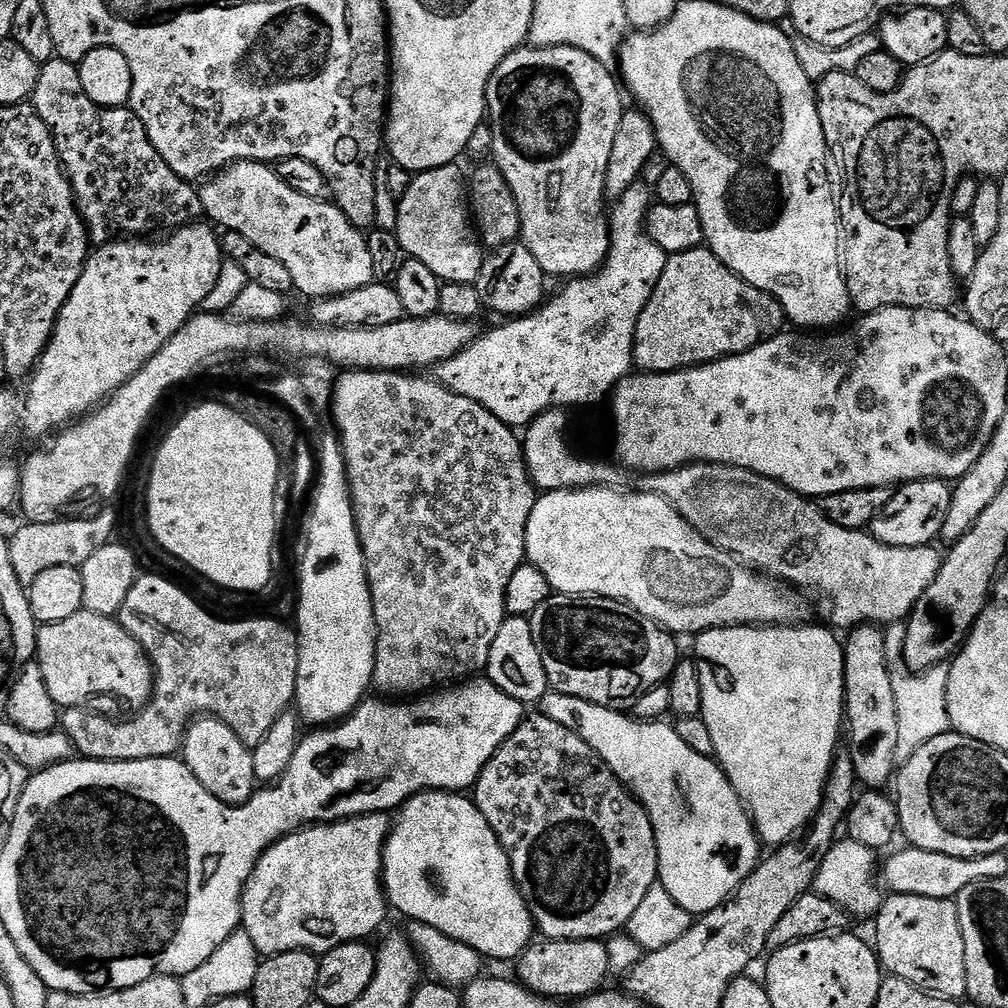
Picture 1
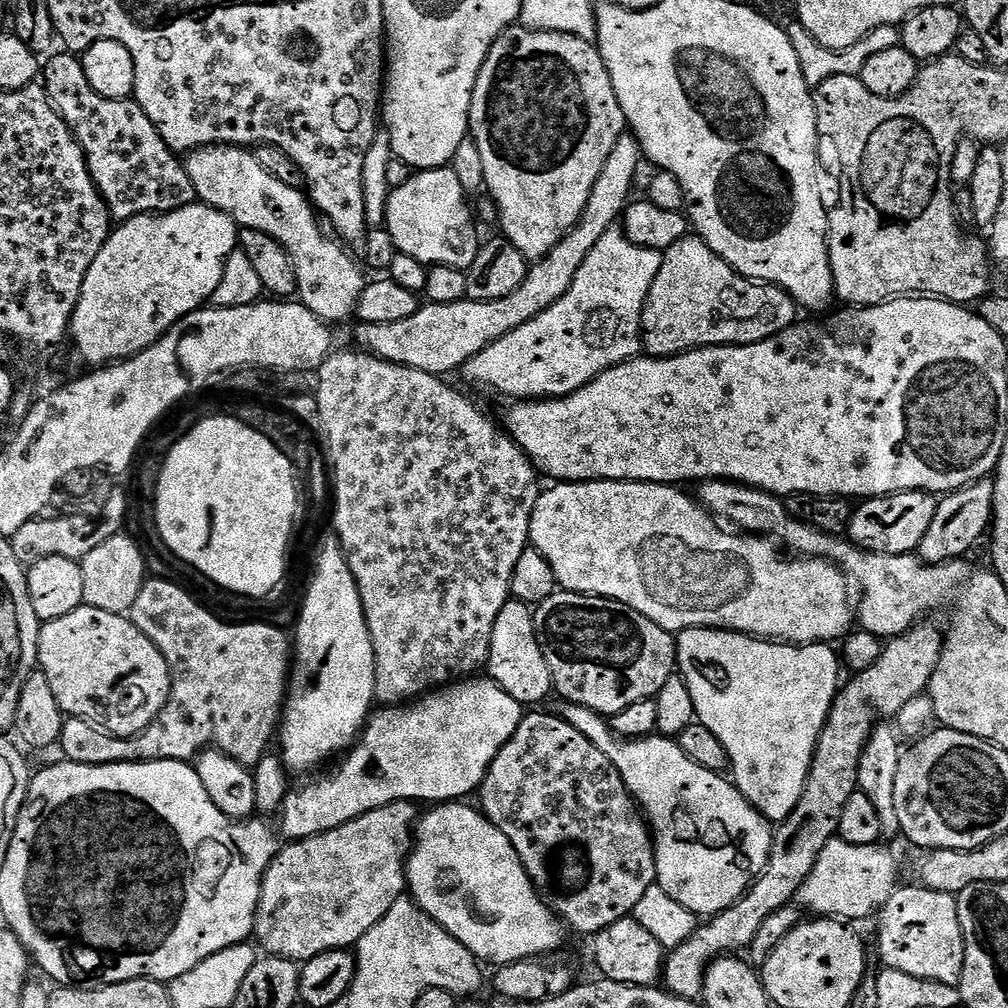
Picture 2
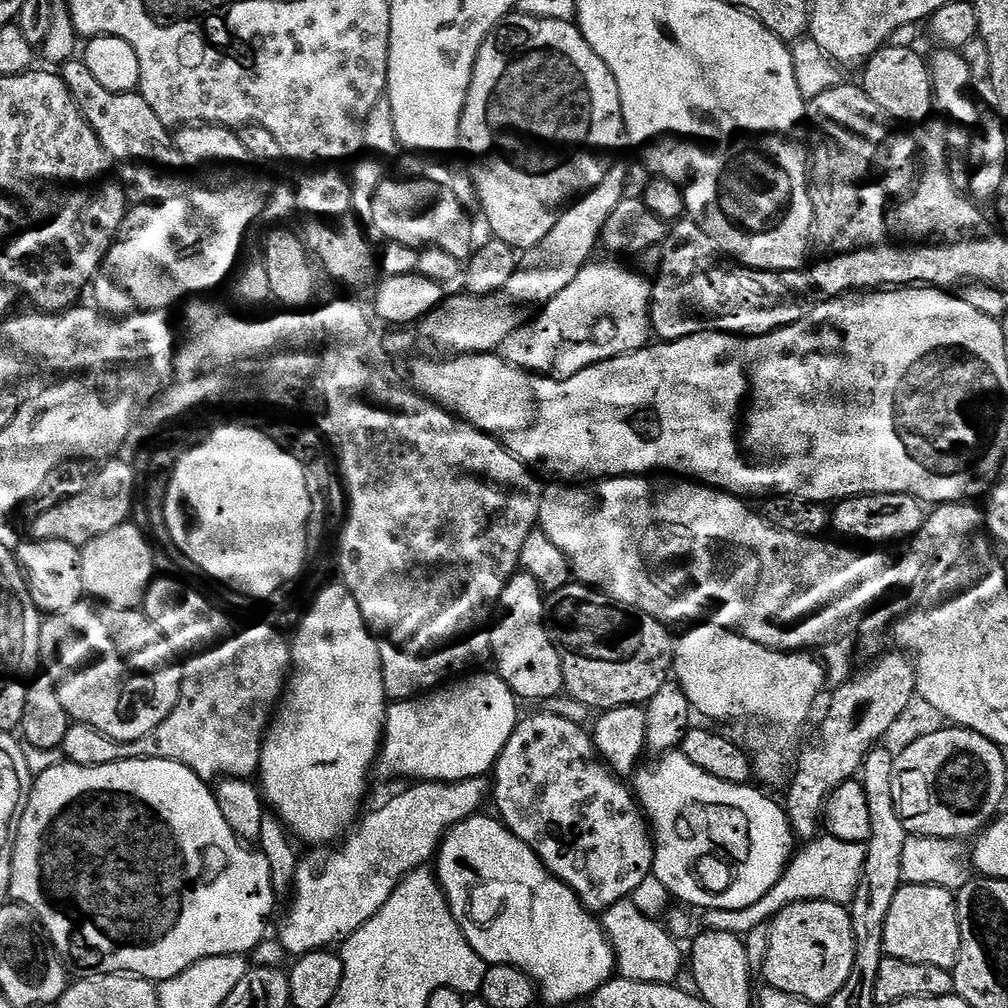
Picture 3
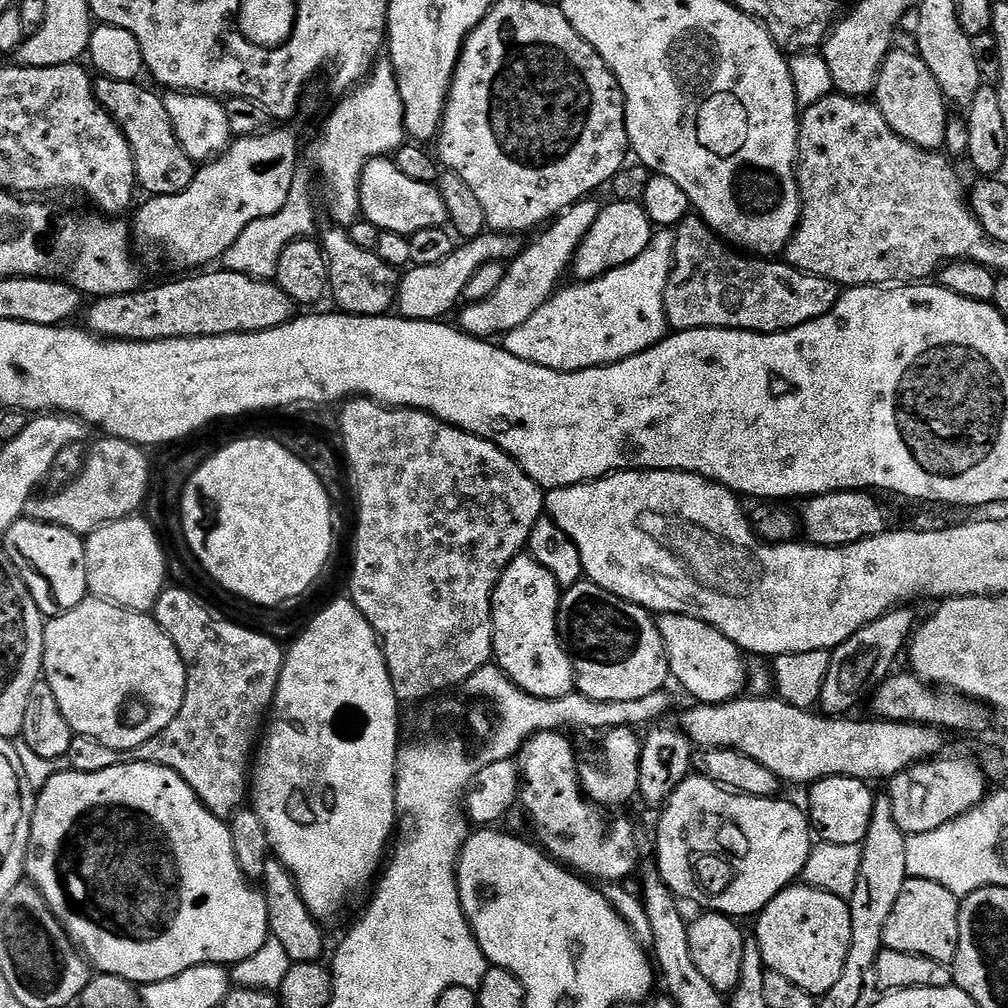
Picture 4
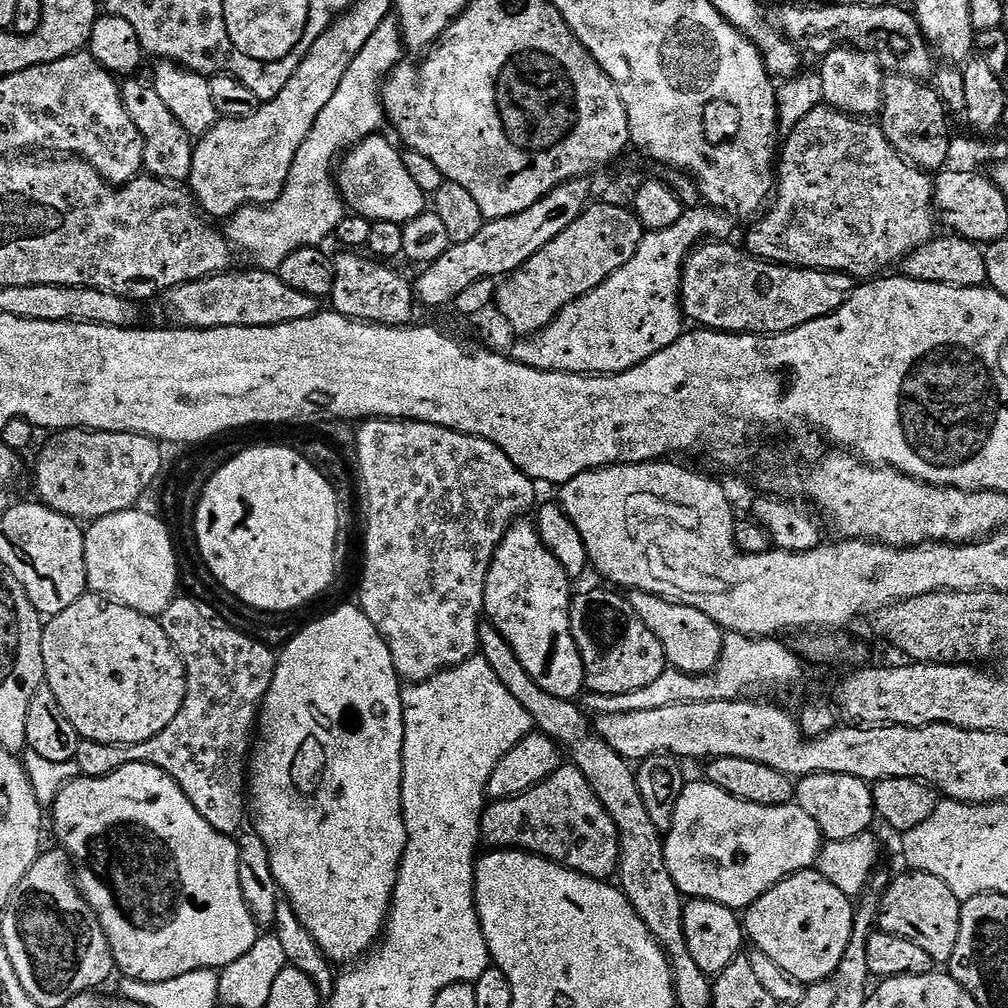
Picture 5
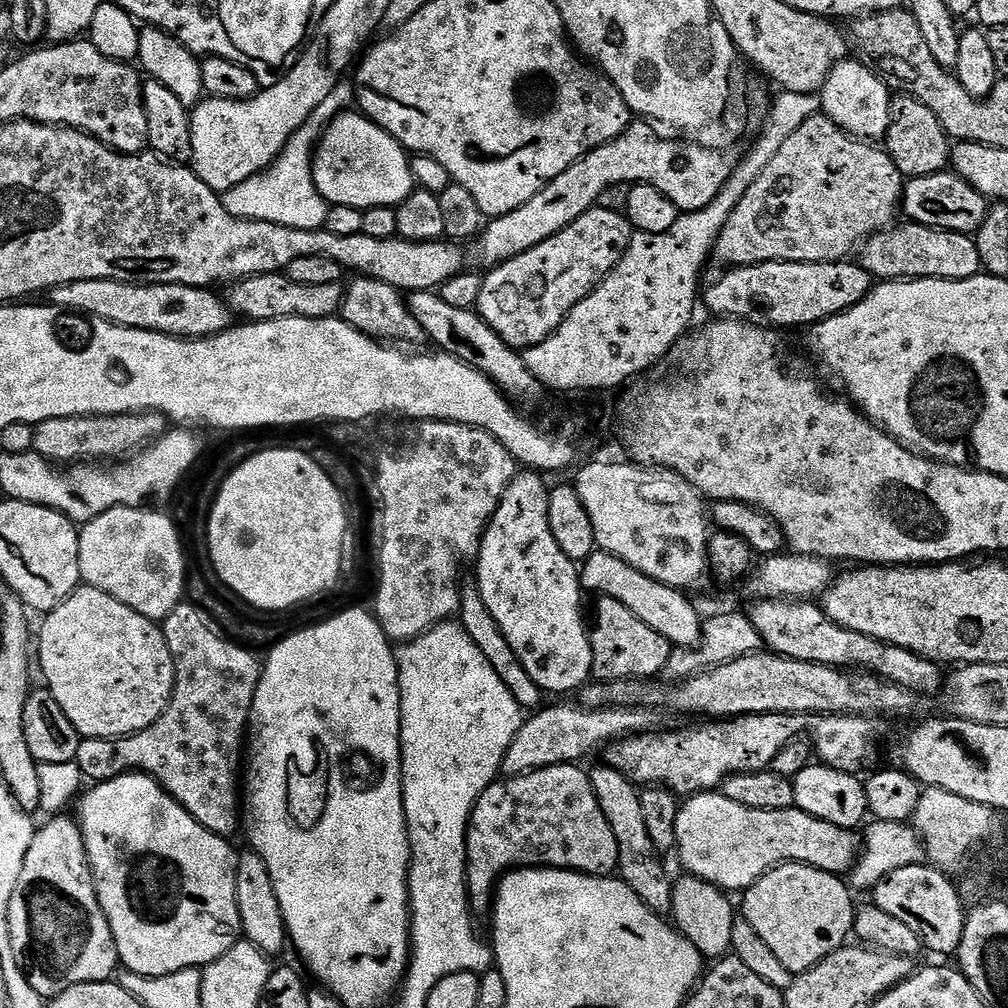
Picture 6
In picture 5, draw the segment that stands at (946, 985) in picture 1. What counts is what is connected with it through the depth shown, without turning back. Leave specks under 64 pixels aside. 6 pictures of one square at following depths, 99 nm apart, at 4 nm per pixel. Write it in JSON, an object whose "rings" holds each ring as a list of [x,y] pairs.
{"rings":[[[905,871],[905,876],[900,876],[892,884],[892,889],[880,901],[880,918],[878,921],[879,931],[888,932],[891,936],[906,938],[914,942],[937,965],[947,965],[948,959],[954,954],[954,946],[958,946],[958,926],[960,925],[960,905],[962,901],[954,898],[954,890],[942,882],[942,878],[934,878],[934,874],[925,872]]]}

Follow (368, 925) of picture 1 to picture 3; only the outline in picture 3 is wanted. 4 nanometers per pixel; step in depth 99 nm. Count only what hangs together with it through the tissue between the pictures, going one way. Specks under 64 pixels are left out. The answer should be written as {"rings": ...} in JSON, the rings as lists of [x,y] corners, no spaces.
{"rings":[[[484,778],[455,780],[453,784],[416,782],[405,788],[408,789],[374,809],[368,817],[365,815],[347,839],[332,850],[337,852],[327,856],[327,851],[312,850],[301,859],[290,896],[292,905],[278,933],[289,957],[328,950],[335,940],[343,942],[353,936],[390,902],[390,894],[411,872],[425,867],[435,857],[454,825],[477,815],[490,800],[490,784]]]}

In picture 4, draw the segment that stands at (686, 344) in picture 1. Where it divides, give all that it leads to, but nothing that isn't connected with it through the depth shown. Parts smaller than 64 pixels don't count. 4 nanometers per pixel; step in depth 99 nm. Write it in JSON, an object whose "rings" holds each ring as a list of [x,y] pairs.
{"rings":[[[699,215],[685,216],[681,224],[675,225],[674,231],[676,241],[672,269],[664,295],[669,329],[685,332],[695,328],[739,328],[741,332],[785,332],[814,318],[822,318],[822,314],[830,311],[842,295],[841,285],[833,280],[807,275],[799,268],[790,267],[787,262],[772,264],[776,262],[730,250],[729,245],[717,236]]]}

